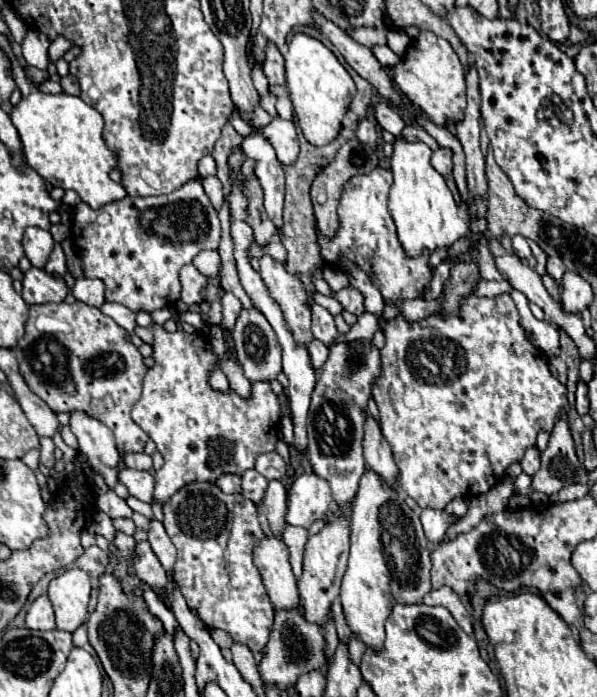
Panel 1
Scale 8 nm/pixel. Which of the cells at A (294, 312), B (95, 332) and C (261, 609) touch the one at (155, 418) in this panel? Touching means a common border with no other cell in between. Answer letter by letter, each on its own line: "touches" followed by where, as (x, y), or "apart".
A: apart
B: touches (133, 406)
C: touches (188, 483)

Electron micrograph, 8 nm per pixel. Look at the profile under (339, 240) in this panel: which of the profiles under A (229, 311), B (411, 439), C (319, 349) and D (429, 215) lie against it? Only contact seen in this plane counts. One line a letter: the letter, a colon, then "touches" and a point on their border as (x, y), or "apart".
A: apart
B: touches (390, 319)
C: apart
D: touches (394, 221)

